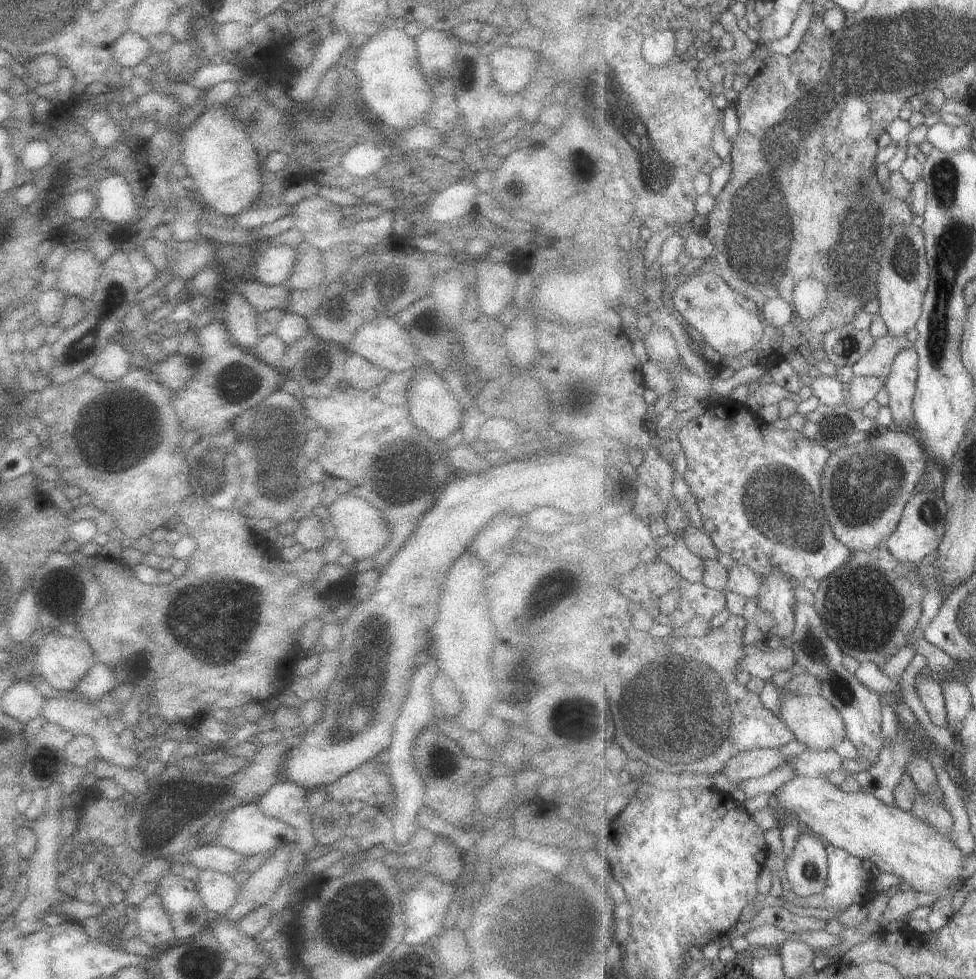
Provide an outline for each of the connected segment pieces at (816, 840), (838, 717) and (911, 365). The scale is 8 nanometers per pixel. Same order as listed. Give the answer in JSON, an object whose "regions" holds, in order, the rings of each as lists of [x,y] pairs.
{"regions":[[[[804,829],[794,854],[786,859],[783,876],[787,886],[798,896],[811,900],[827,889],[830,862],[826,839]]],[[[784,691],[782,701],[782,717],[796,734],[798,741],[806,744],[807,750],[828,752],[835,750],[835,746],[848,739],[848,726],[841,712],[832,704],[826,696],[796,694],[796,692]]],[[[917,346],[908,348],[896,358],[887,380],[890,404],[898,430],[915,430],[915,396],[919,381],[919,362]]]]}

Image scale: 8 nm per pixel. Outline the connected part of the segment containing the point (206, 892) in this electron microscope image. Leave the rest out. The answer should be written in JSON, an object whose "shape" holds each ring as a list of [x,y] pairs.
{"shape":[[[203,869],[199,872],[197,888],[205,908],[211,915],[222,917],[236,903],[242,887],[232,875]]]}

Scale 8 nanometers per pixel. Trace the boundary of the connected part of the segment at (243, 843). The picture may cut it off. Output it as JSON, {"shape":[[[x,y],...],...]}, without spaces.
{"shape":[[[253,802],[238,805],[228,812],[216,836],[215,842],[244,857],[254,857],[266,852],[274,853],[297,841],[297,835],[292,826],[279,819],[268,817],[260,809],[259,804]]]}

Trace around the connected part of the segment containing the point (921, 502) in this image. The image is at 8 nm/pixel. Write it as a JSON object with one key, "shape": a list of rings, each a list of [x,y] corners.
{"shape":[[[942,490],[923,491],[912,497],[900,522],[899,529],[883,543],[883,546],[892,550],[900,562],[920,563],[928,554],[938,553],[943,538],[947,534],[947,499]]]}

